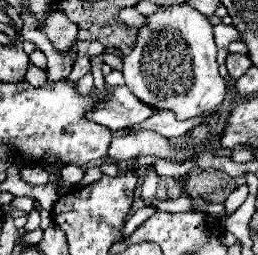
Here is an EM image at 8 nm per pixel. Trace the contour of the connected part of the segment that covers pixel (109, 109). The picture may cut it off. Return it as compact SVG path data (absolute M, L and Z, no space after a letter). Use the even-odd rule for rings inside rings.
M100 55L93 57L90 63L95 89L107 91L109 97L97 99L85 111L87 121L99 123L111 131L119 131L119 129L127 129L131 125L143 123L147 117L153 115L153 111L149 111L149 105L141 105L141 101L137 101L137 97L133 97L133 93L127 87L111 87L103 81L103 75L101 75L103 61Z

